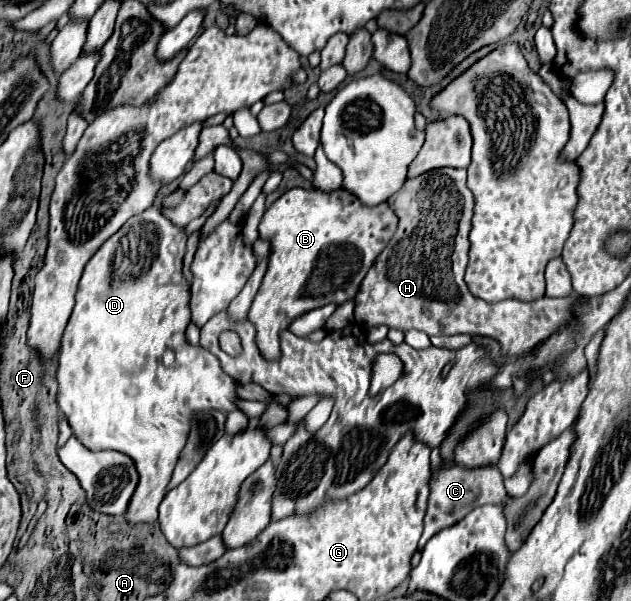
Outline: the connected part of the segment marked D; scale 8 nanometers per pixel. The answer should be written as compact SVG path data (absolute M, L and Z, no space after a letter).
M151 205L143 213L131 217L119 233L115 233L85 265L83 277L79 281L79 291L77 291L77 303L73 309L73 315L65 327L63 341L61 341L61 351L59 351L59 367L57 367L57 383L59 383L59 393L57 393L57 403L61 411L65 413L75 437L89 449L101 451L101 449L115 449L125 455L129 455L139 471L139 485L135 489L135 495L131 497L129 509L127 509L127 521L131 523L141 523L141 521L157 521L157 507L161 499L165 497L165 487L171 479L173 467L177 463L177 457L187 441L189 433L189 419L195 411L205 411L205 409L219 409L219 411L233 411L235 409L235 381L227 377L219 365L219 359L213 357L207 349L203 347L193 347L185 339L185 329L191 321L191 311L189 311L189 285L187 281L183 283L183 255L185 255L185 243L187 235L181 227L173 225L163 213L161 207Z

